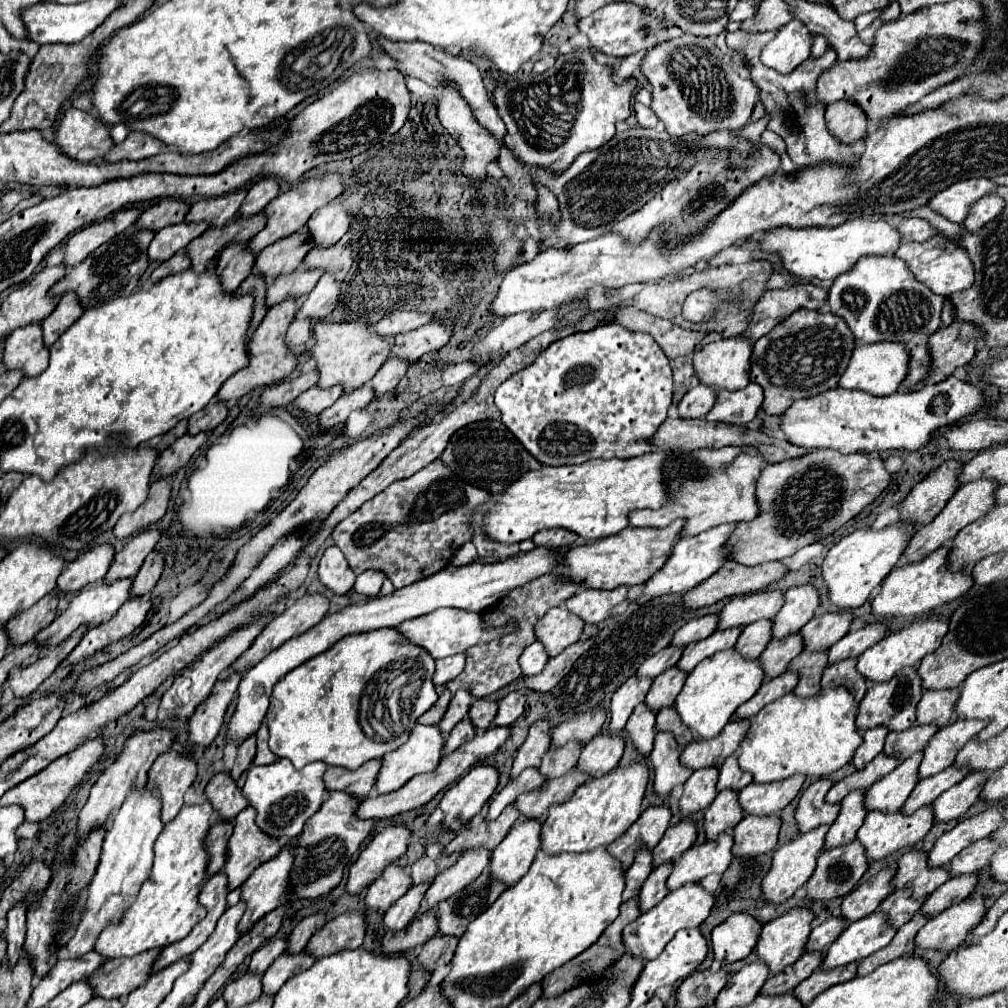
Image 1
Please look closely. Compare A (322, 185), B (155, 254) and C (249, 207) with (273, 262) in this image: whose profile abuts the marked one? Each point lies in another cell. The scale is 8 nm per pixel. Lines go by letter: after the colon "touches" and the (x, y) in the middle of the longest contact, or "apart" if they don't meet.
A: touches (278, 241)
B: apart
C: apart

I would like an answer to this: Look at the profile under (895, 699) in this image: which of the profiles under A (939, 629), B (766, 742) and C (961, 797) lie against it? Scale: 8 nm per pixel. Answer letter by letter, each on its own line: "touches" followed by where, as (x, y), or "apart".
A: touches (893, 675)
B: touches (855, 723)
C: apart

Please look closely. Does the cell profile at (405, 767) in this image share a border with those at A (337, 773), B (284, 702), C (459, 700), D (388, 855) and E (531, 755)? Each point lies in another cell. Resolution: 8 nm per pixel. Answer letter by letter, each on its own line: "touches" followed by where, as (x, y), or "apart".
A: touches (377, 775)
B: touches (403, 743)
C: touches (440, 730)
D: apart
E: apart

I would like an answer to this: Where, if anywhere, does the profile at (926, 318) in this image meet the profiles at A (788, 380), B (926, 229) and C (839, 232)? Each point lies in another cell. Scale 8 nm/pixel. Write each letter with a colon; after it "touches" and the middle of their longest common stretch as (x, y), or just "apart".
A: touches (845, 322)
B: apart
C: touches (860, 258)

